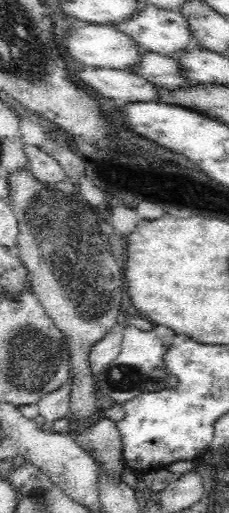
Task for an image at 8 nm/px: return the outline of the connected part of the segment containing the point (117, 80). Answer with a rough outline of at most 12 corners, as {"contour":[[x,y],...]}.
{"contour":[[86,67],[76,79],[126,104],[160,102],[156,85],[128,70]]}

